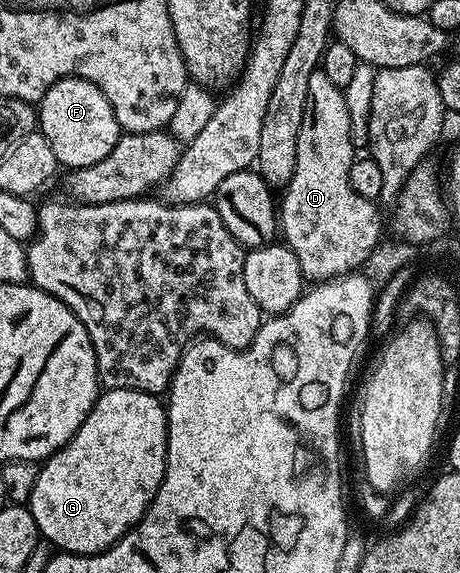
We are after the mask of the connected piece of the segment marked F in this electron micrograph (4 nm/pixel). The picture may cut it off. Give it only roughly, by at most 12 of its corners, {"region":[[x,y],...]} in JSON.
{"region":[[66,77],[38,102],[61,166],[106,159],[122,130],[94,83]]}

